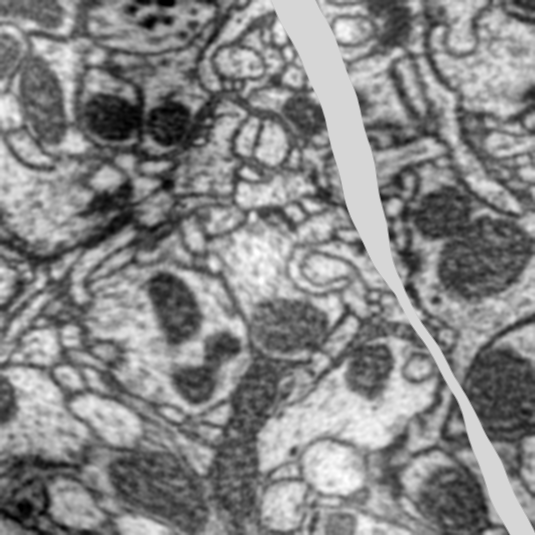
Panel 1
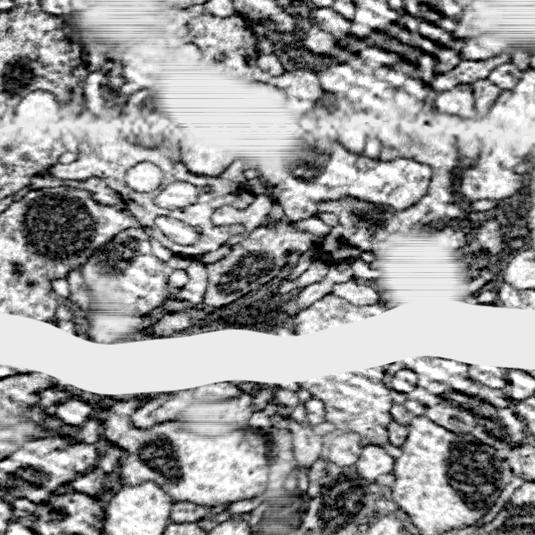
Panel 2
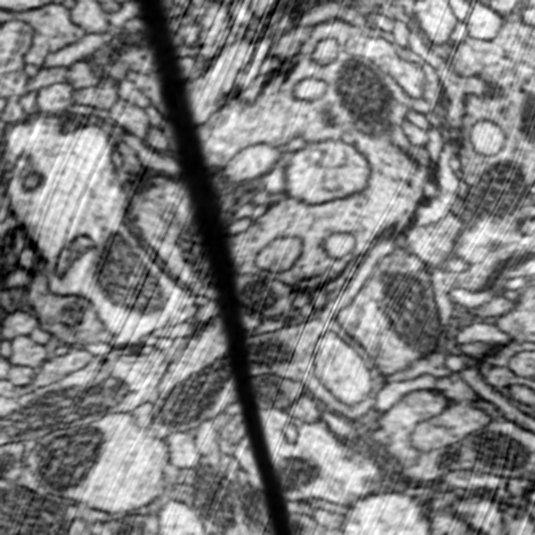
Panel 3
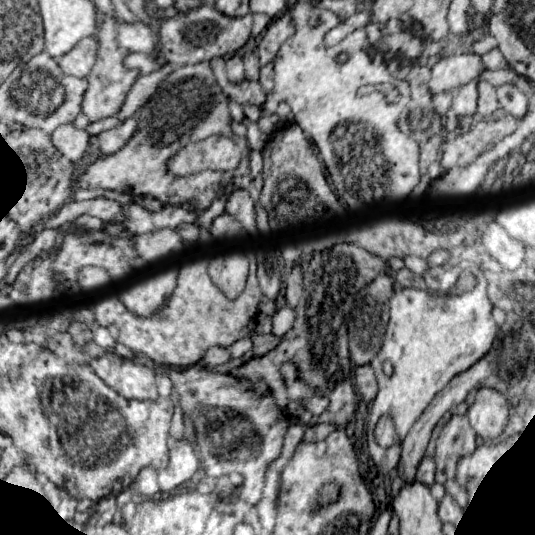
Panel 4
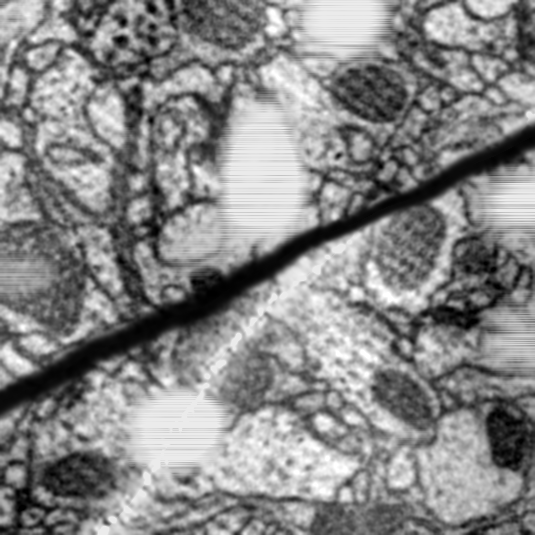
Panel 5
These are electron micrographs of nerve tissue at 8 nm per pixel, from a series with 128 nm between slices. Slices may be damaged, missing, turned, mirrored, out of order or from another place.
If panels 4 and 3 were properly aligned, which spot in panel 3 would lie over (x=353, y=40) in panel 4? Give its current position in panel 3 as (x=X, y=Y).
(x=29, y=203)

